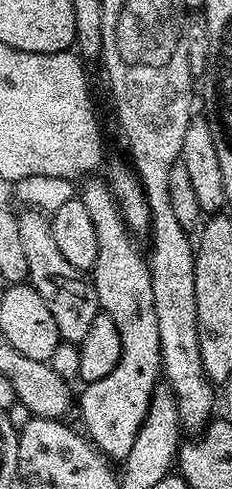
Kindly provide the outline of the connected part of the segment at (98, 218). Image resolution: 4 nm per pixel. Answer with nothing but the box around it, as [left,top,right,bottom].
[77,176,161,460]

